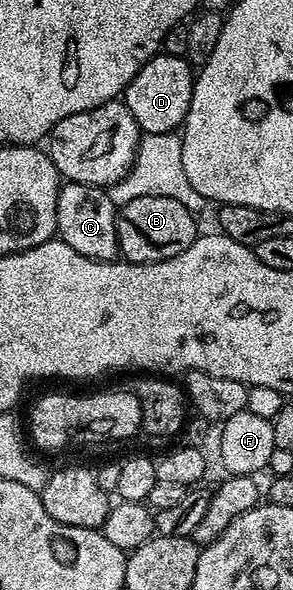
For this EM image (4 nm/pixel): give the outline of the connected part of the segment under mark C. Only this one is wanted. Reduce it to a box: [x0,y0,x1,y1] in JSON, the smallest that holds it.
[57,182,119,261]

